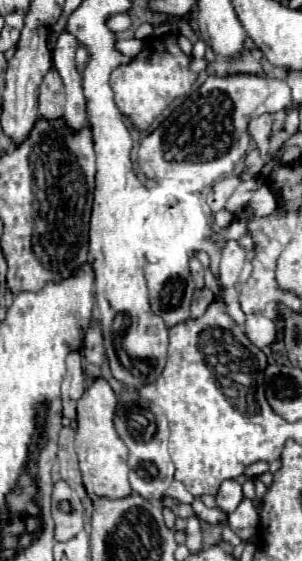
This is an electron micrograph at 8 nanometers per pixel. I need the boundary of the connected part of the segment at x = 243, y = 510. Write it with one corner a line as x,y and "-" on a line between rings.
243,498
237,506
235,512
229,514
229,528
241,538
241,540
249,540
253,534
257,534
259,528
259,512
253,504
253,500

